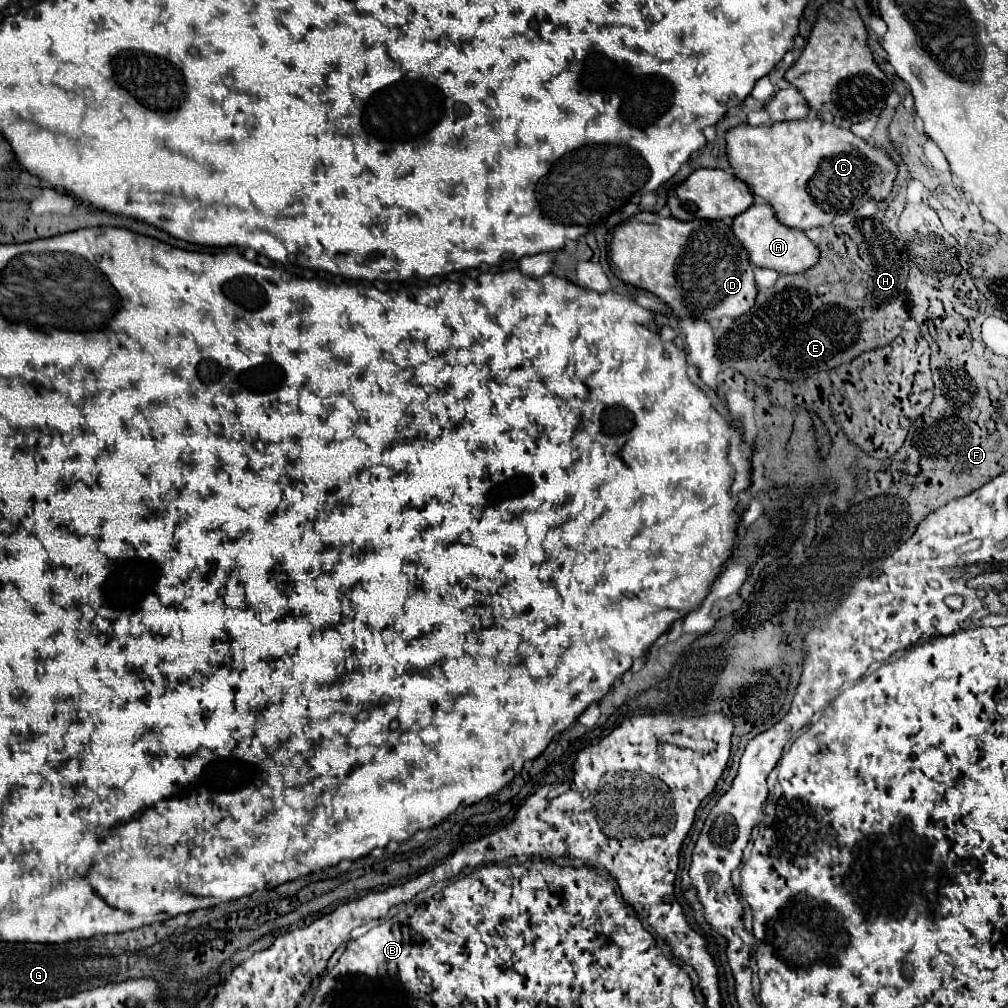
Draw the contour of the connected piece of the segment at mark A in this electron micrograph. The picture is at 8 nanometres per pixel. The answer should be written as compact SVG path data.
M760 203L748 207L744 213L734 217L732 221L732 233L748 251L748 259L754 267L764 267L764 269L774 269L782 275L792 275L792 273L802 273L816 265L820 251L810 243L810 239L804 235L804 231L790 229L778 223L774 211L770 205Z

